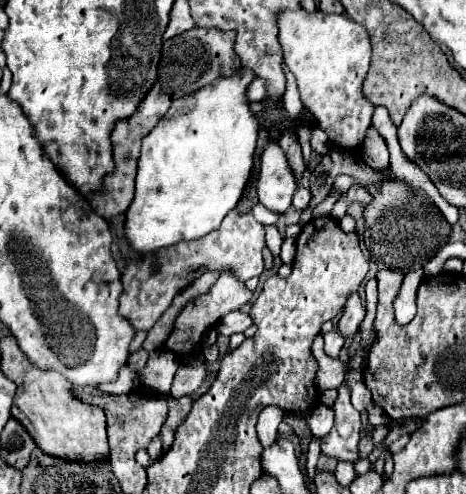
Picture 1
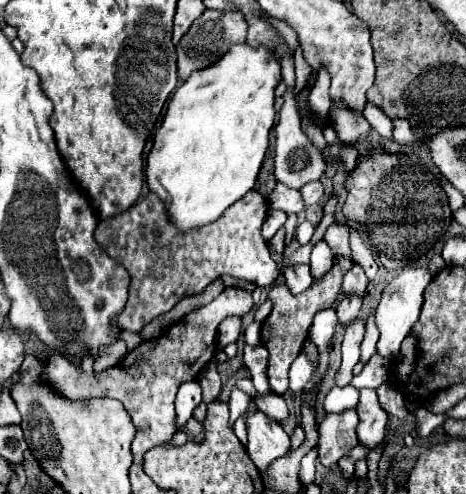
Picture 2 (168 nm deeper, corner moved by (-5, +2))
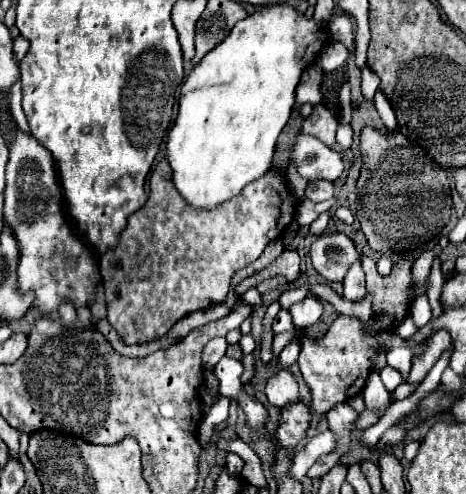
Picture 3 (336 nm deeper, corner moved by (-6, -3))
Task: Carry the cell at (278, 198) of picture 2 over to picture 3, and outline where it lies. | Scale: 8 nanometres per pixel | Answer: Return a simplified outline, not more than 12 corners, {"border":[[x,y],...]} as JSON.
{"border":[[310,199],[298,205],[298,225],[312,221],[334,205],[336,199],[314,203]]}

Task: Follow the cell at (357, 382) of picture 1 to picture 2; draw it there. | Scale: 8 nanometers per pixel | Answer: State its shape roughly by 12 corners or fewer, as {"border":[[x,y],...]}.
{"border":[[359,390],[359,442],[385,438],[387,412],[375,390]]}

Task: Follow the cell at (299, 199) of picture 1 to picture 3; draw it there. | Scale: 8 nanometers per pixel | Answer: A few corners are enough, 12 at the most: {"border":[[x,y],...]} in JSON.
{"border":[[310,181],[306,197],[326,201],[334,197],[334,183]]}

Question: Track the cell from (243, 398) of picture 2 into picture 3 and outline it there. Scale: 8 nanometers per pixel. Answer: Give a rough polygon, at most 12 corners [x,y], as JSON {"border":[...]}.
{"border":[[236,453],[226,455],[226,469],[240,477],[242,461]]}

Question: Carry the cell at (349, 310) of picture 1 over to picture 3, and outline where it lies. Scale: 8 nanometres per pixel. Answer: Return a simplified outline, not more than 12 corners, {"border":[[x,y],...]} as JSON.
{"border":[[342,233],[314,239],[310,259],[330,283],[342,281],[358,251]]}

